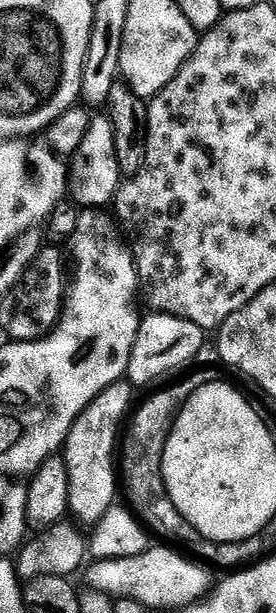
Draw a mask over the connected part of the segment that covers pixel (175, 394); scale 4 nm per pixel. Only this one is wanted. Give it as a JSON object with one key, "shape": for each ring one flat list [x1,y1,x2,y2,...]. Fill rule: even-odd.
{"shape":[[184,380,173,388,164,388,156,392,140,409,131,413,126,435,122,440,122,451,118,456,118,472,122,477,122,492,128,495,127,503,133,513,140,507,152,516,152,520,164,520,168,524,168,512,175,510,174,502,168,497,162,476,162,454,168,441,170,430,176,421,176,415,184,408,184,403,194,391,194,384],[132,424,132,425,131,425],[128,436,128,437,127,437],[124,452,124,453,123,453]]}

